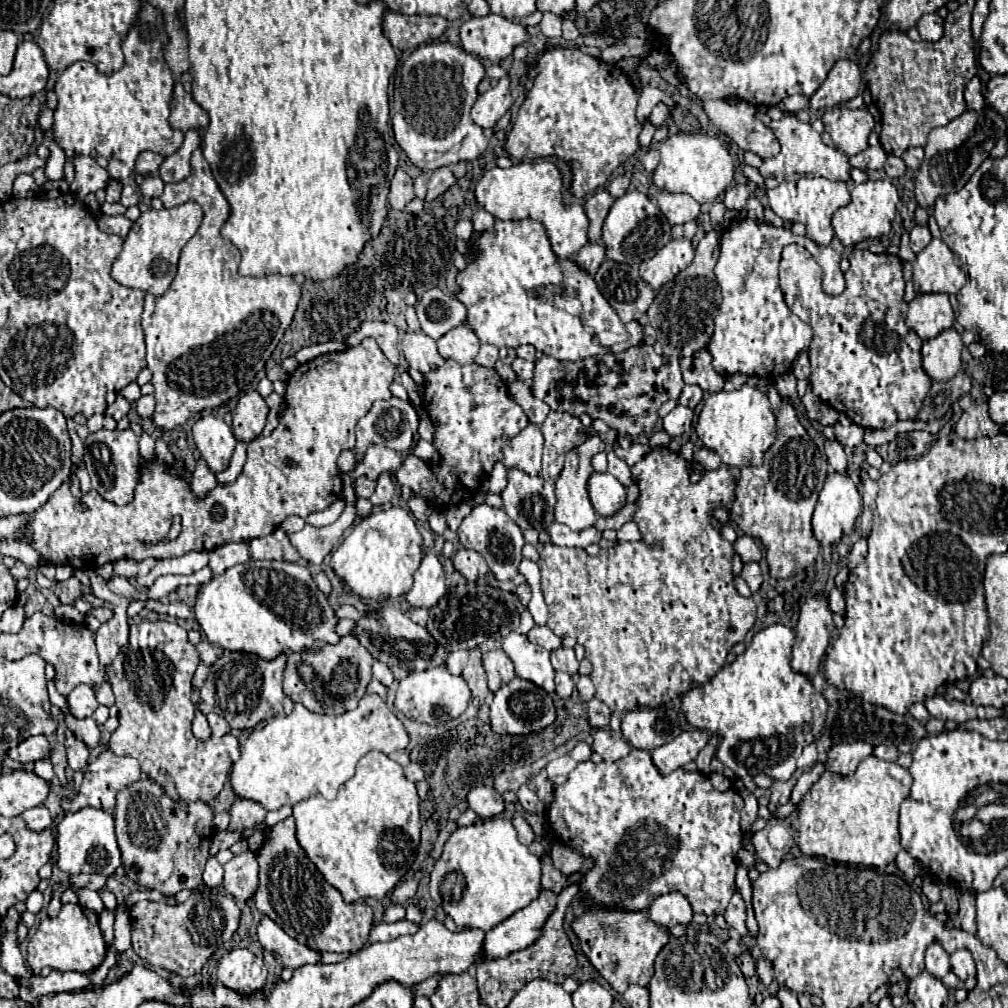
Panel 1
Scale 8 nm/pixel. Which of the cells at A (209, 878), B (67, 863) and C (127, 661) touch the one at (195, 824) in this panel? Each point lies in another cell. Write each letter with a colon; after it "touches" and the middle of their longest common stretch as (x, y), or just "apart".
A: touches (203, 871)
B: touches (116, 840)
C: touches (170, 796)

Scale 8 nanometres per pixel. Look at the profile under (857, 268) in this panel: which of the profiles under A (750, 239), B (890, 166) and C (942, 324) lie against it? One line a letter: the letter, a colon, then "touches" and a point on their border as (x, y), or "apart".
A: touches (821, 286)
B: apart
C: touches (910, 327)

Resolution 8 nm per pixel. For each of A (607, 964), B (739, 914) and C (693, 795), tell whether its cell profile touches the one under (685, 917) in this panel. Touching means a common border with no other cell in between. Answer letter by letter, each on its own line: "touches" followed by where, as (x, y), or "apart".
A: touches (653, 921)
B: apart
C: touches (667, 893)

